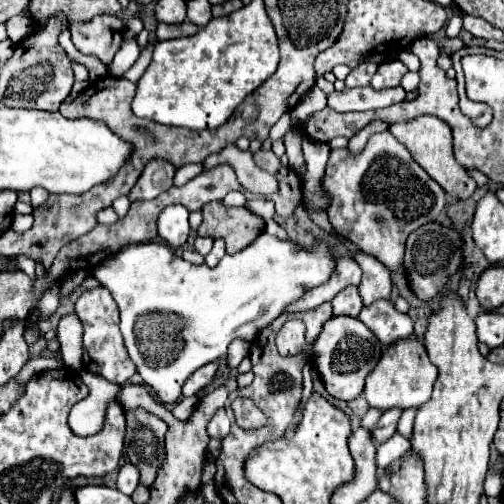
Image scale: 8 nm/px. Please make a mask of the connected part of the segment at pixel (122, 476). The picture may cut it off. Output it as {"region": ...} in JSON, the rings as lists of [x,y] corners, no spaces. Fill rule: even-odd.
{"region":[[[126,463],[120,467],[118,471],[118,479],[116,479],[116,489],[122,491],[124,495],[132,495],[134,489],[138,485],[138,469],[132,463]]]}

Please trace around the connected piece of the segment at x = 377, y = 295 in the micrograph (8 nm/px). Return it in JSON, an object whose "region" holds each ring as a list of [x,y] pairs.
{"region":[[[366,253],[356,255],[356,261],[364,271],[362,283],[358,285],[364,307],[372,305],[378,299],[390,299],[390,291],[392,291],[390,271],[376,257]]]}

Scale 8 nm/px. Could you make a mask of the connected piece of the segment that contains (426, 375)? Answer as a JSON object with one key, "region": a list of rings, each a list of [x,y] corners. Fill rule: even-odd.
{"region":[[[416,337],[400,339],[398,343],[390,345],[382,353],[382,359],[374,367],[374,371],[368,375],[366,387],[364,387],[364,397],[370,407],[380,409],[380,411],[388,411],[392,407],[398,407],[402,411],[412,409],[412,407],[418,409],[420,405],[424,405],[430,399],[436,375],[438,375],[438,369],[430,363],[422,341],[418,341]]]}

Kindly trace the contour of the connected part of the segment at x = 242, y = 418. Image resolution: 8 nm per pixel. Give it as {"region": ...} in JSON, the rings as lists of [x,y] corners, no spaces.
{"region":[[[250,399],[234,401],[234,417],[242,429],[258,429],[266,423],[266,415],[258,411]]]}

